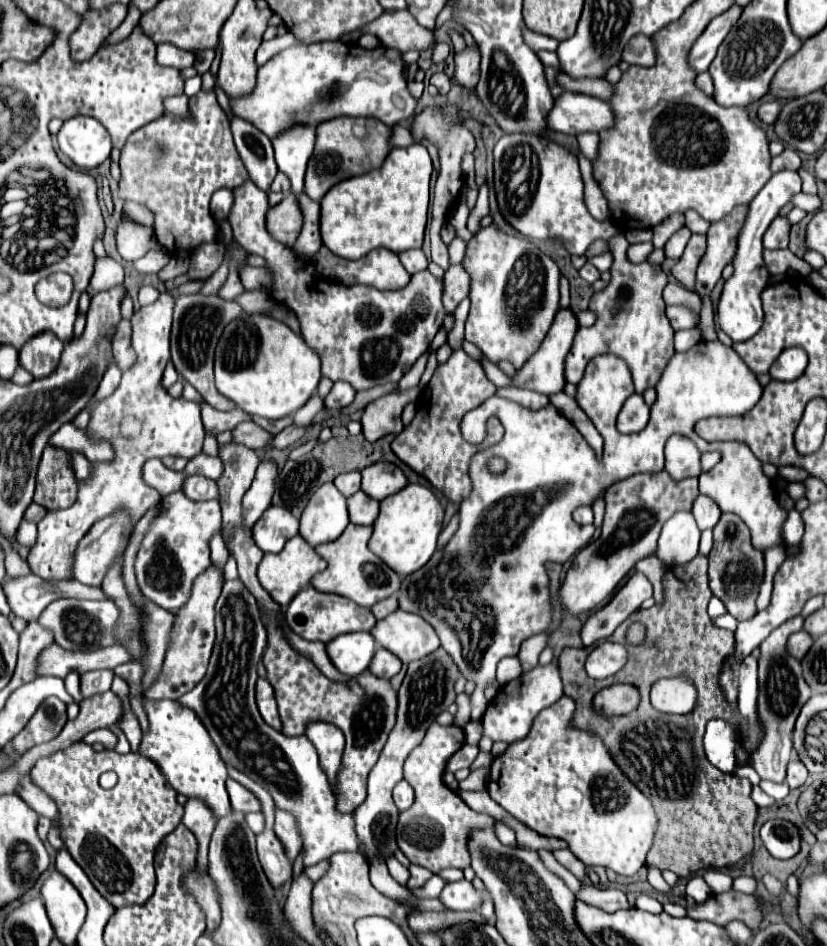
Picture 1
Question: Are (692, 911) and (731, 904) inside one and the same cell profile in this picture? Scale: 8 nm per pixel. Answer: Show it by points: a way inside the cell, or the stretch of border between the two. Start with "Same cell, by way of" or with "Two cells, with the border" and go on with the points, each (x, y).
Same cell, by way of (711, 910)

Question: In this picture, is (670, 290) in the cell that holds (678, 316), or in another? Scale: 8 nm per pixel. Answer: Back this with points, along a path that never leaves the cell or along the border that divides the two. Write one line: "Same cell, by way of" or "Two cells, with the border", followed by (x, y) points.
Two cells, with the border (666, 306), (679, 305), (689, 307), (693, 311), (693, 314), (695, 314), (696, 316), (696, 324), (694, 329)

